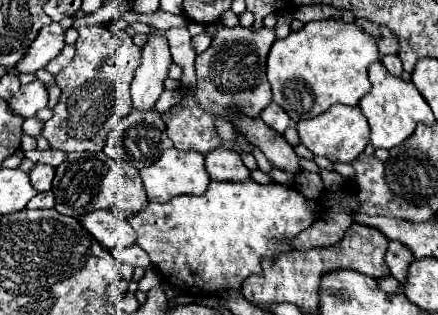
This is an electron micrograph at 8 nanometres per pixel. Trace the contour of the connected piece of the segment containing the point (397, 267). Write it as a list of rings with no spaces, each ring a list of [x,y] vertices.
[[[391,241],[391,243],[389,243],[389,249],[387,249],[387,253],[385,253],[385,263],[389,265],[391,275],[393,275],[397,281],[401,281],[401,283],[407,281],[407,269],[409,269],[409,263],[411,263],[413,259],[415,259],[415,257],[413,257],[413,253],[411,253],[407,247],[399,245],[397,241]]]

